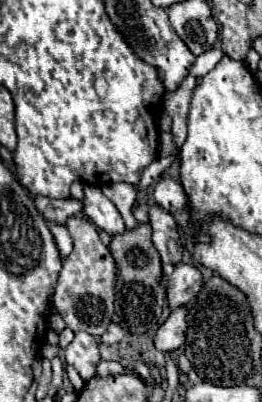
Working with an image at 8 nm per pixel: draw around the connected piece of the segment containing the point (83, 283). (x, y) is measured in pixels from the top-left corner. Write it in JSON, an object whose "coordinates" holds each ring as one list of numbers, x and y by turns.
{"coordinates":[[75,215,67,219,67,229,73,237,73,251,67,257,63,271,59,273,59,281,53,295,53,305,57,307,59,315,63,317,69,329,85,331,93,337,101,337,115,313,115,277,117,265,109,253,109,247,101,243,97,235,97,227,83,215]]}

